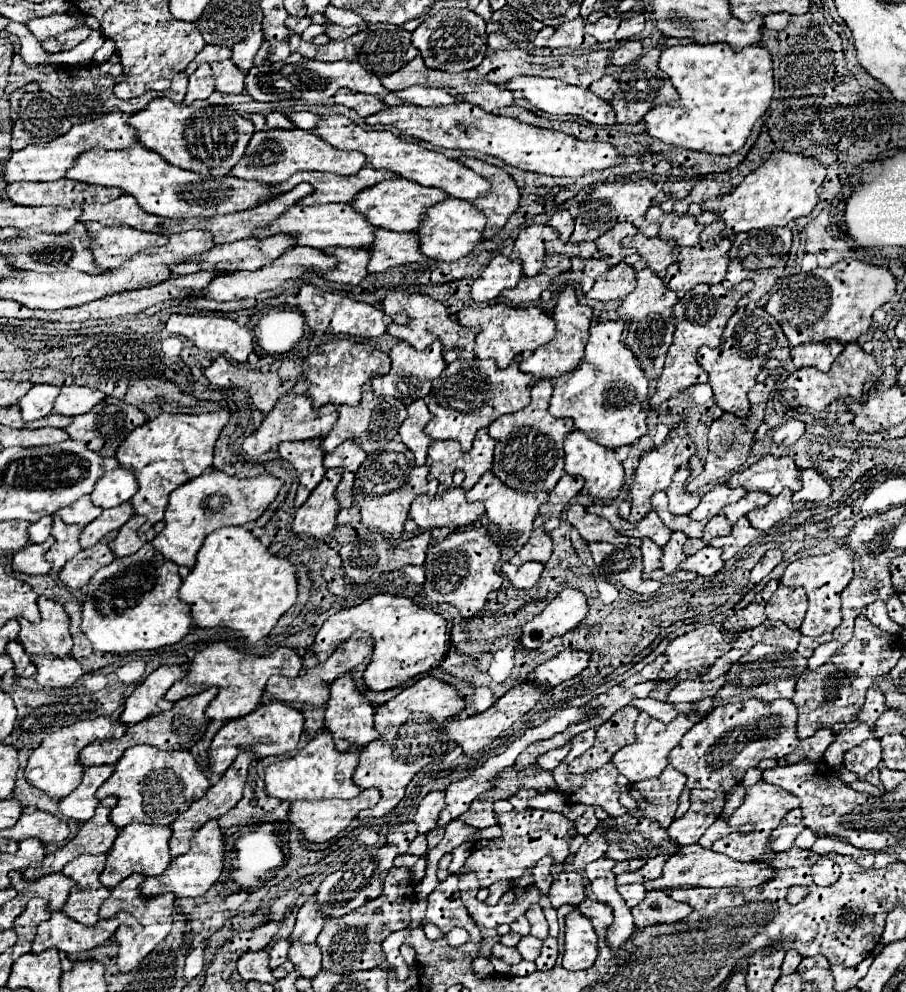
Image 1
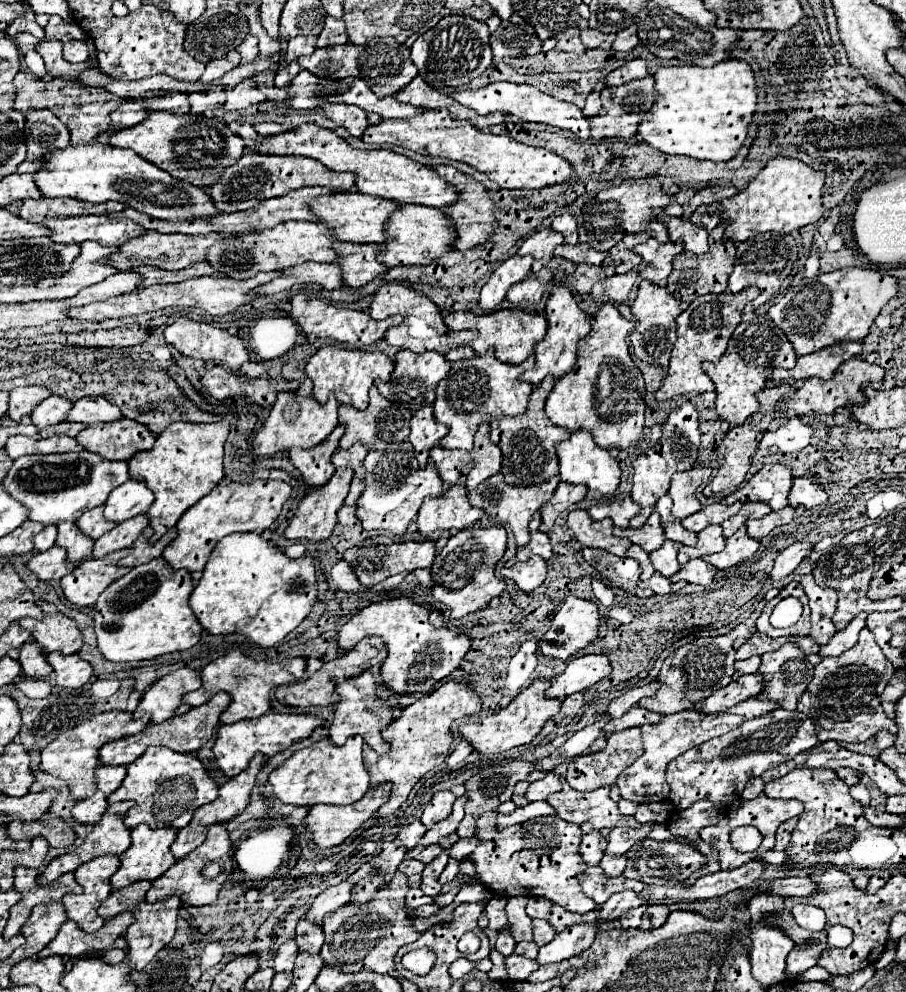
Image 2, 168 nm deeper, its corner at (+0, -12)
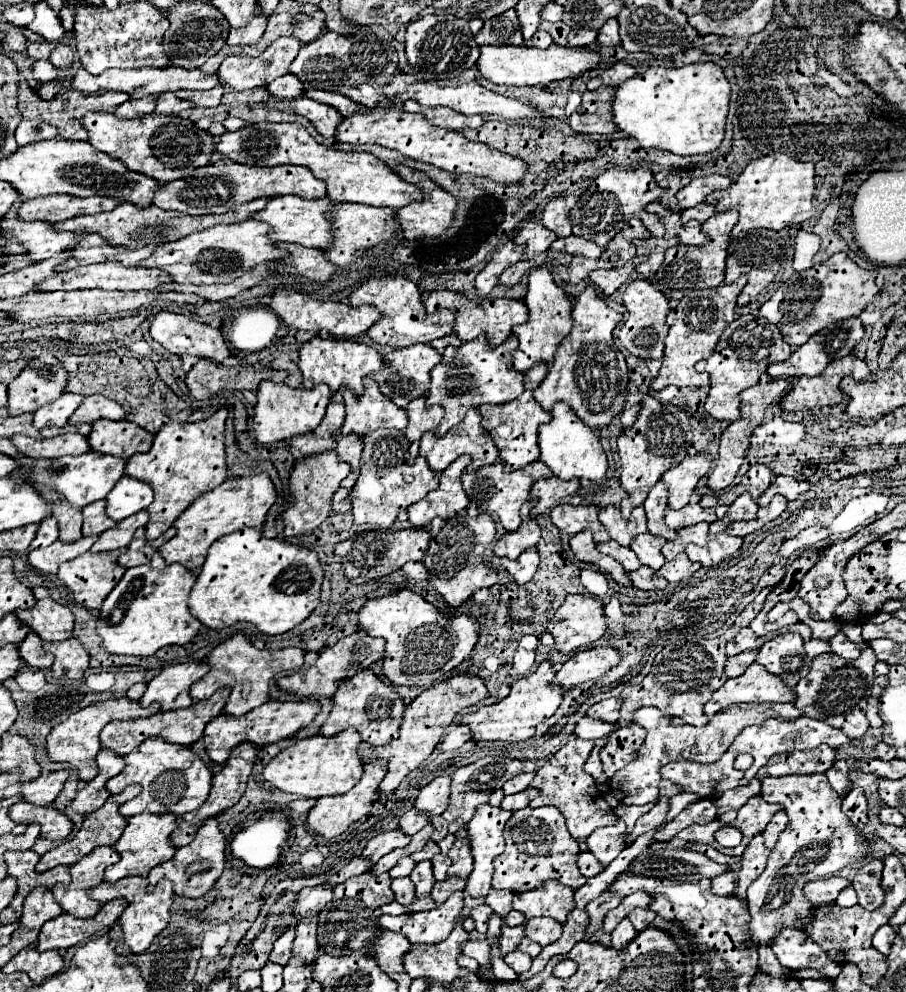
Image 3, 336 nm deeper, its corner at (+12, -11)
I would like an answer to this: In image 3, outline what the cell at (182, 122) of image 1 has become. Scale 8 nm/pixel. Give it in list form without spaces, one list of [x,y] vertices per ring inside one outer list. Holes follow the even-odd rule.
[[[87,113],[83,127],[89,131],[89,143],[123,161],[131,171],[149,175],[161,183],[173,179],[185,179],[193,169],[209,165],[215,153],[215,139],[203,129],[197,129],[193,121],[177,115],[145,115],[139,119],[119,119],[111,113]]]

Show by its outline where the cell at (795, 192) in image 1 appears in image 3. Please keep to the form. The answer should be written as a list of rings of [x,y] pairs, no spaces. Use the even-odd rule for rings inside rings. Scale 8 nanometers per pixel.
[[[783,153],[763,155],[753,159],[727,191],[711,193],[709,199],[715,199],[717,213],[729,209],[735,209],[739,213],[739,221],[731,231],[731,239],[735,239],[741,231],[761,229],[761,227],[779,231],[783,227],[799,225],[815,215],[815,207],[811,205],[815,191],[813,177],[815,177],[813,163],[801,163]]]

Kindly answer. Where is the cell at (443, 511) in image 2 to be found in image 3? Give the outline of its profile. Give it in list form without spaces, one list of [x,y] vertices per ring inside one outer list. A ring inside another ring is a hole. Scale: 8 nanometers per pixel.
[[[469,455],[455,459],[441,475],[441,483],[435,491],[429,491],[425,499],[407,507],[409,523],[413,527],[427,527],[435,517],[451,519],[459,511],[467,509],[469,499],[461,487],[461,473],[471,463]]]

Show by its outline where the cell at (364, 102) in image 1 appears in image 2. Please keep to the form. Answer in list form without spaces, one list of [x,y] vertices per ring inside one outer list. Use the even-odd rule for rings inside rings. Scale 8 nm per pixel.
[[[325,104],[325,116],[337,126],[343,126],[351,136],[361,136],[367,128],[367,114],[349,104]]]

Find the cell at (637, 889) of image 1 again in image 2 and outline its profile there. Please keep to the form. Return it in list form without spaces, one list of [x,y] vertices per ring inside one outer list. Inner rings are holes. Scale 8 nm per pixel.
[[[639,906],[639,908],[633,908],[631,912],[623,914],[623,916],[619,918],[621,928],[625,928],[625,930],[629,930],[629,928],[639,928],[639,926],[641,926],[641,916],[643,916],[643,912],[645,912],[645,906]]]

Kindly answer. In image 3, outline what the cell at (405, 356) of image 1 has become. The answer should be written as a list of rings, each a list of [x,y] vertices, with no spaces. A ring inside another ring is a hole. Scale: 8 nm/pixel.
[[[409,345],[409,347],[387,353],[385,369],[381,369],[379,373],[373,373],[371,379],[379,383],[379,389],[385,397],[395,401],[397,407],[405,409],[411,399],[425,397],[429,393],[429,381],[431,381],[429,373],[437,363],[441,363],[441,355],[431,345]]]

